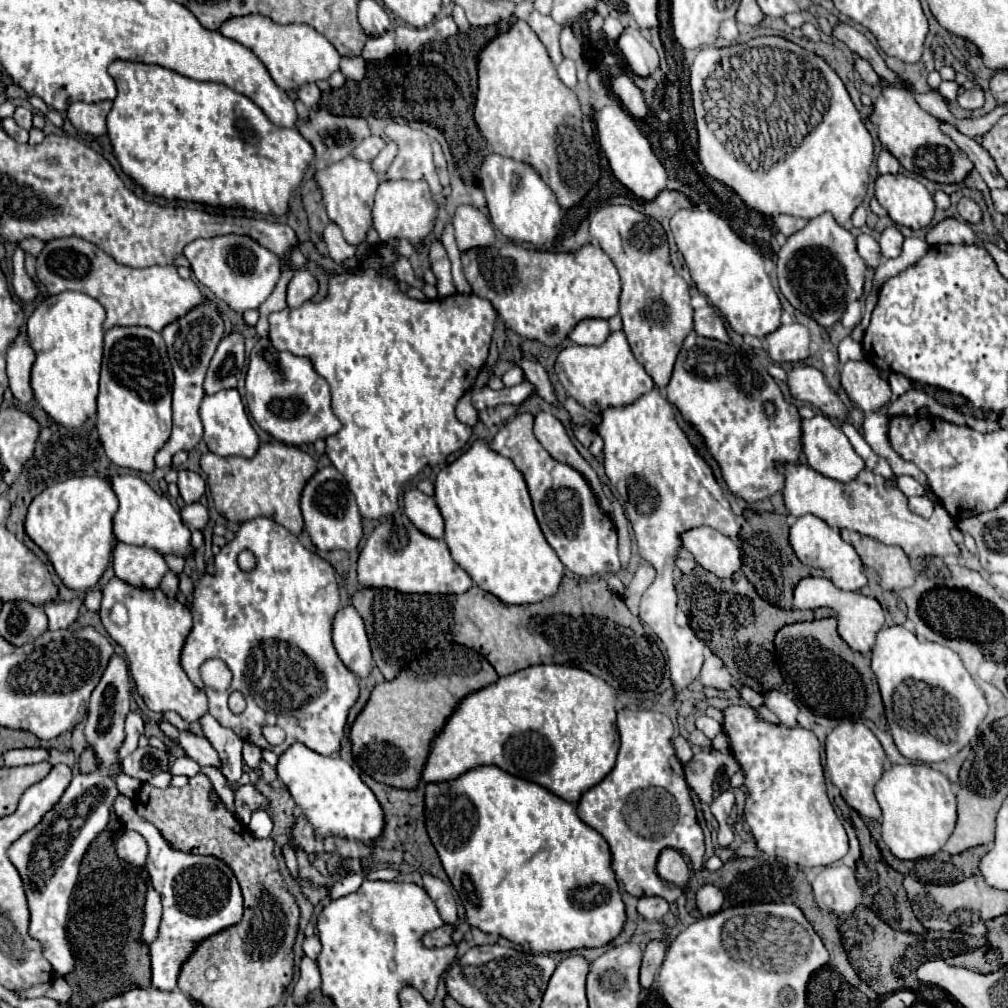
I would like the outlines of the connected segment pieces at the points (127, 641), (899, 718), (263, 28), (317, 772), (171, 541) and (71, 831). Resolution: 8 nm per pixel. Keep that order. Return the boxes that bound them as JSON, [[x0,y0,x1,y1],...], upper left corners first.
[[99,578,207,722],[871,626,987,764],[219,14,341,90],[277,744,385,842],[111,476,193,558],[9,656,131,976]]

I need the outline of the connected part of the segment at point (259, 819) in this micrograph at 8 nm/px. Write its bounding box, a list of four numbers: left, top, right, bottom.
[249,810,271,838]

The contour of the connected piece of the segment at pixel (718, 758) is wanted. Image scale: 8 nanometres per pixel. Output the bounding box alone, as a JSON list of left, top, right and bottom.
[685,750,739,804]

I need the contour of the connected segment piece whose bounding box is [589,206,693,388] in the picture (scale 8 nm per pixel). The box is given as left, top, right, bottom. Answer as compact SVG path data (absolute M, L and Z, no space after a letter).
M603 206L591 216L591 226L589 234L599 242L603 252L611 258L611 262L617 266L623 292L621 292L621 306L619 314L623 318L623 332L627 336L627 342L631 346L631 352L635 360L647 370L647 374L653 378L657 388L665 388L671 380L673 364L675 358L681 350L683 340L687 334L693 330L693 308L689 304L689 286L687 282L675 272L671 258L669 258L669 244L667 244L667 234L663 226L651 218L645 216L629 206Z

